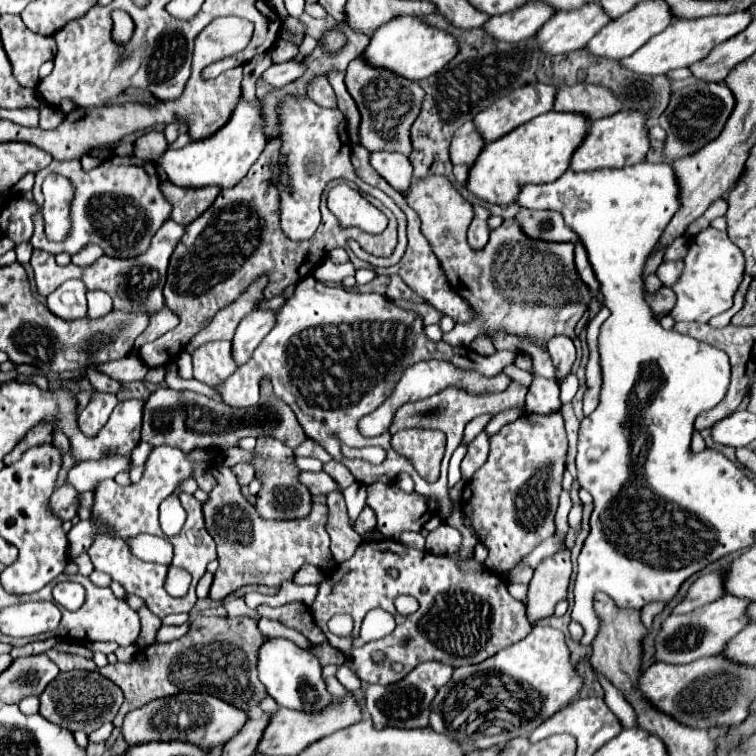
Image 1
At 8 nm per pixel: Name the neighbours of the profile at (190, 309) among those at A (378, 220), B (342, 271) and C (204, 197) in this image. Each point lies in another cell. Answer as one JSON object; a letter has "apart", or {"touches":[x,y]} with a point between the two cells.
{"A":{"touches":[331,210]},"B":{"touches":[317,265]},"C":{"touches":[205,209]}}

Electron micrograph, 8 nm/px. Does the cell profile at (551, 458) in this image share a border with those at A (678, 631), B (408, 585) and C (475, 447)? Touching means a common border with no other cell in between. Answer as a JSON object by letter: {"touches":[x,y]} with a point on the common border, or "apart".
{"A":"apart","B":{"touches":[492,570]},"C":{"touches":[484,462]}}

